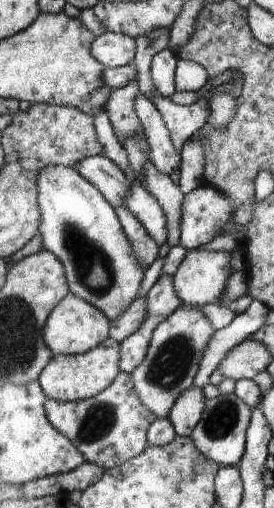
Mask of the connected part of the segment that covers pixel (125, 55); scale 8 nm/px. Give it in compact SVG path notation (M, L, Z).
M106 33L96 37L91 51L107 68L123 67L134 64L137 42L124 33Z

